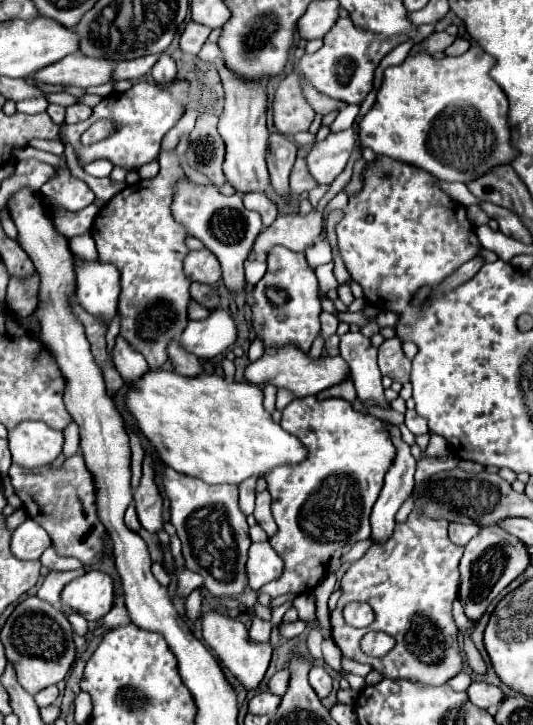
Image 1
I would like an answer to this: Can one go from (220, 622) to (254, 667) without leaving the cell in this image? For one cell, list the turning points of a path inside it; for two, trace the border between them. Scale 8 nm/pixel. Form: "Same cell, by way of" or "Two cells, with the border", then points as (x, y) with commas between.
Same cell, by way of (251, 660)

